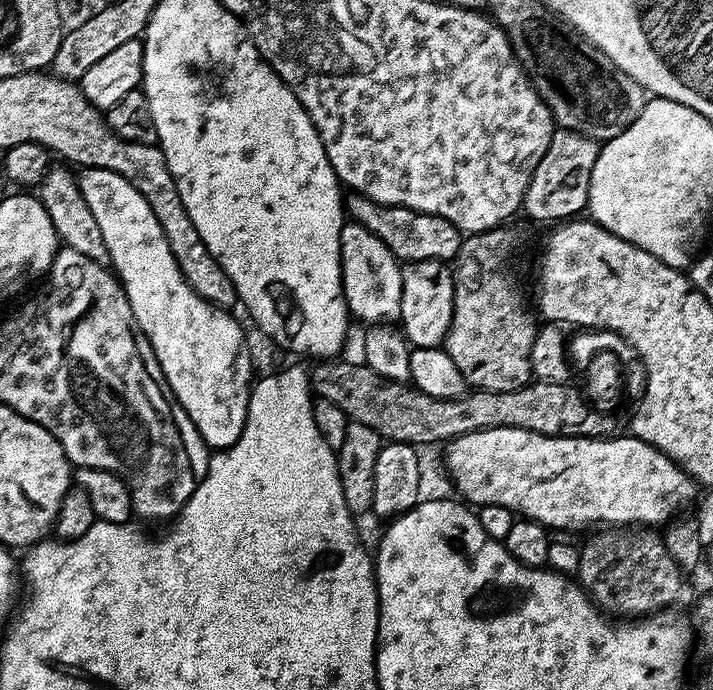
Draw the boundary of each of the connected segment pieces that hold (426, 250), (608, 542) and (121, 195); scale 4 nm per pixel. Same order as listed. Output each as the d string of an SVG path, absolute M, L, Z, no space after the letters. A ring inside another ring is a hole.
M359 194L349 195L346 200L346 212L355 223L366 226L372 234L382 238L386 246L401 262L414 260L442 260L455 261L462 233L451 222L441 216L419 212L413 208L400 208L397 204L381 206L377 200ZM350 197L350 198L349 198Z
M608 526L603 530L596 530L591 533L585 544L580 548L580 567L578 569L578 583L585 592L588 593L593 604L600 609L601 612L612 618L644 618L653 612L662 612L671 609L673 606L680 606L683 600L693 599L694 593L689 587L689 581L686 579L685 573L674 562L674 558L670 558L670 554L666 550L663 539L659 535L656 536L652 530L637 530L632 526Z
M85 168L78 179L82 198L86 198L86 206L90 206L94 219L98 221L98 230L102 230L102 238L106 238L111 267L124 286L130 310L134 310L134 318L146 334L158 358L158 366L162 366L162 374L166 374L170 390L209 449L223 450L234 446L244 429L254 383L252 360L244 349L243 326L231 316L233 313L229 309L202 298L186 282L170 250L170 242L166 242L166 234L162 234L162 226L158 226L158 218L154 218L150 202L146 202L133 184L122 178L122 174L114 174L114 170L105 168Z

